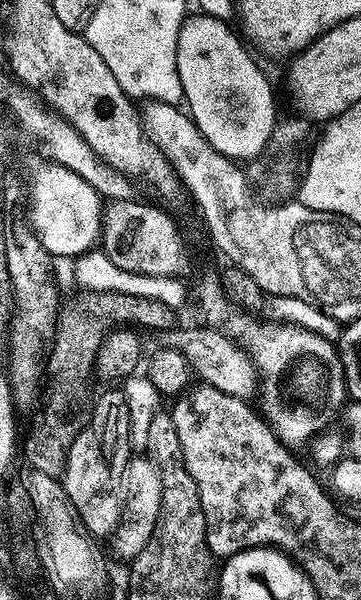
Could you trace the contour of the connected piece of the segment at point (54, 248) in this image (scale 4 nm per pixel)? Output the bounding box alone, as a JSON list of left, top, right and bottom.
[28,166,104,257]

